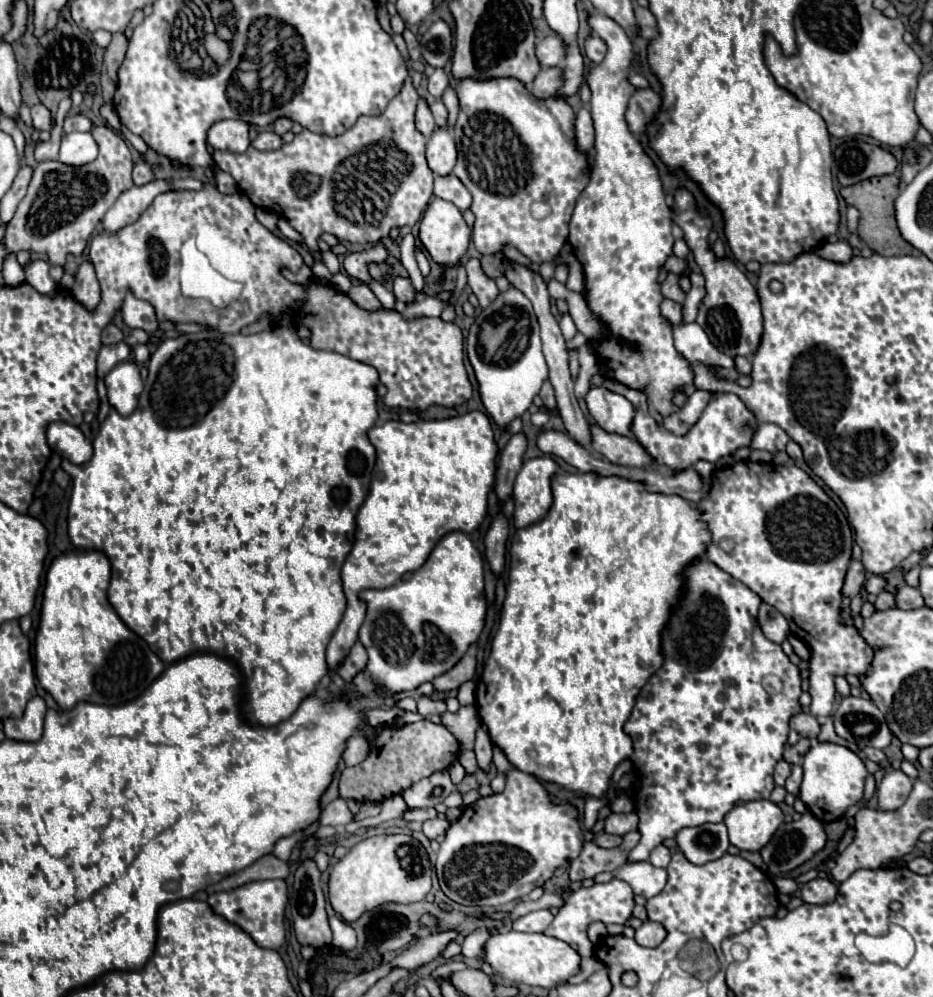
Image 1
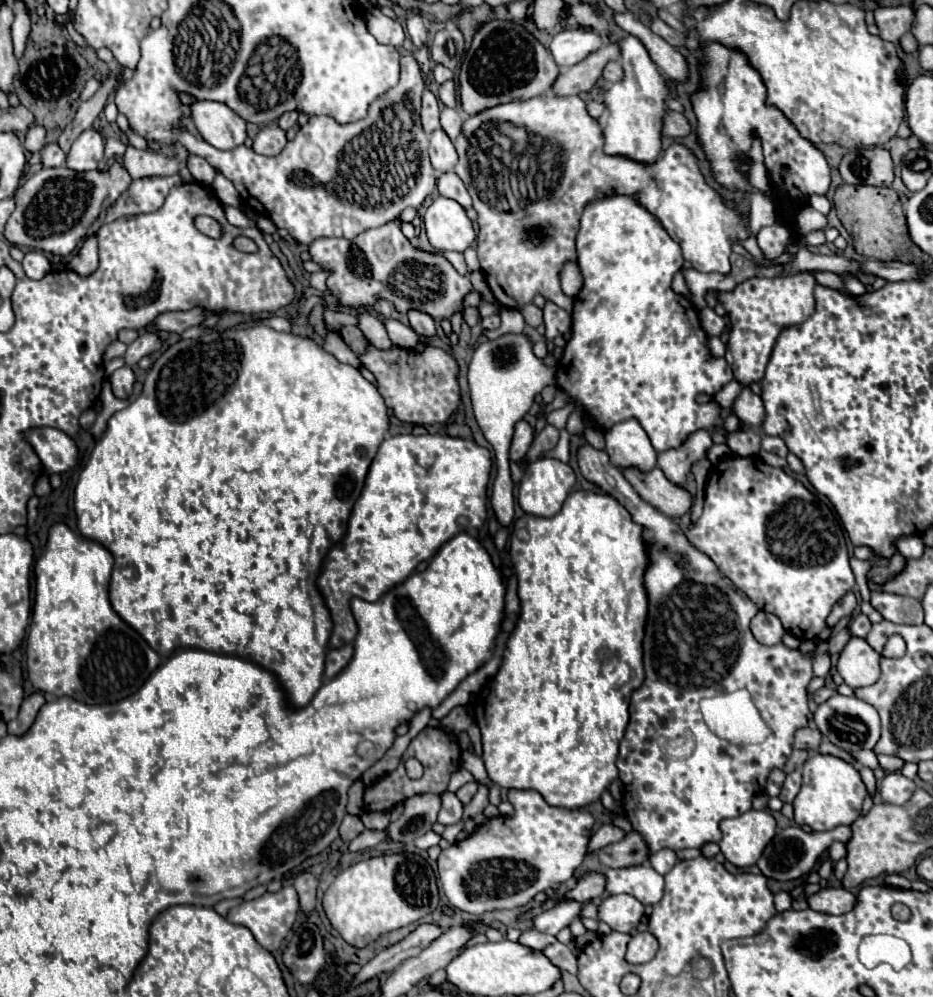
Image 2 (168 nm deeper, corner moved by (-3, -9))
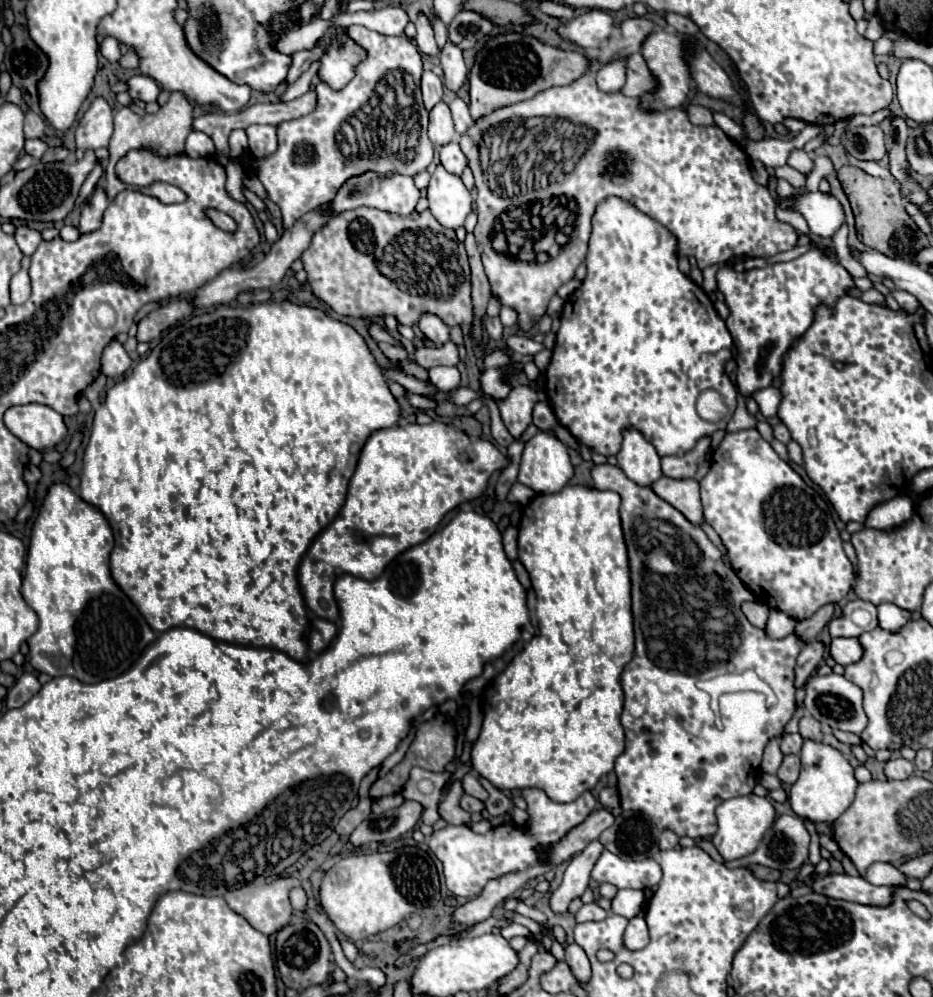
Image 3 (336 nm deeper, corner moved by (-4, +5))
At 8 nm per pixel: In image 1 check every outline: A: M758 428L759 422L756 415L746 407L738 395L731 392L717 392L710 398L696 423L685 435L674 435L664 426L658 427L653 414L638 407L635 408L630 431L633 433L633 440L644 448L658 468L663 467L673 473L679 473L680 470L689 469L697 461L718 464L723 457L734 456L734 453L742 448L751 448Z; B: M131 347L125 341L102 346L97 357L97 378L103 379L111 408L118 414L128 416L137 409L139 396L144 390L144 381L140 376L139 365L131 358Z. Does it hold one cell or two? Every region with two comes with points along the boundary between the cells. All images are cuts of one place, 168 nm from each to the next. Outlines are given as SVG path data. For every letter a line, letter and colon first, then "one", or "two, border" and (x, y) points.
A: one
B: two, border (130, 358), (120, 362), (103, 379)

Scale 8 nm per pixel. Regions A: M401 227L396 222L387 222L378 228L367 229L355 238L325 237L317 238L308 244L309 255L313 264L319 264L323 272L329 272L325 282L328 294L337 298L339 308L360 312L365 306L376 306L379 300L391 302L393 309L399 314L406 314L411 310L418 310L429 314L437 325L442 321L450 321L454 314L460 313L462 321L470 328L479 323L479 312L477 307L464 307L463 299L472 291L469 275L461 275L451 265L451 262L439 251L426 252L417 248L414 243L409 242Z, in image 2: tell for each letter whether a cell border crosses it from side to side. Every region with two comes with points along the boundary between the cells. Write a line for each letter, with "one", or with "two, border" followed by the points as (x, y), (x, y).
A: one

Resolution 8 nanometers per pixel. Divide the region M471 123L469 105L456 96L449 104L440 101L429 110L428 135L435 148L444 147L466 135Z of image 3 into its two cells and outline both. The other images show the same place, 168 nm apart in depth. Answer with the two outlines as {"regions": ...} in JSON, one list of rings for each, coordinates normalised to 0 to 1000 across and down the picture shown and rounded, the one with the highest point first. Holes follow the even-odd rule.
{"regions":[[[[489,96],[489,98],[479,105],[482,107],[483,116],[491,136],[495,137],[499,135],[503,125],[507,123],[507,118],[505,118],[503,112],[503,105],[492,96]]],[[[475,101],[460,110],[459,135],[466,148],[476,147],[492,138],[482,107]]]]}

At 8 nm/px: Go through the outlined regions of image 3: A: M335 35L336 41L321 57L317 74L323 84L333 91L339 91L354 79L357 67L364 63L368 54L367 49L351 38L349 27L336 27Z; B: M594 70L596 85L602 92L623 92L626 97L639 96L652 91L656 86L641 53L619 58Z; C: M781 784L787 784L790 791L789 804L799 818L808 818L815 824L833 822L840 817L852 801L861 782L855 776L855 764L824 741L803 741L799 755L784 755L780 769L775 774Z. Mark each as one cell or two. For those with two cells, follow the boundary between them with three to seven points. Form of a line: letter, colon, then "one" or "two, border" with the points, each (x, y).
A: one
B: two, border (626, 58), (624, 60), (625, 82), (621, 91)
C: two, border (799, 755), (800, 768), (798, 777), (790, 787)

